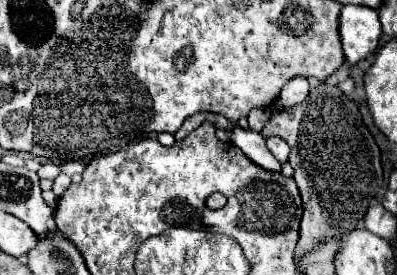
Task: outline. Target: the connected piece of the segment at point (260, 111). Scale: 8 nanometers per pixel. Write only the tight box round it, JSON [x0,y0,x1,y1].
[248,108,272,132]

